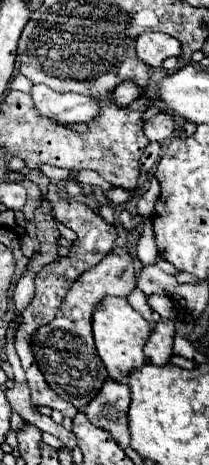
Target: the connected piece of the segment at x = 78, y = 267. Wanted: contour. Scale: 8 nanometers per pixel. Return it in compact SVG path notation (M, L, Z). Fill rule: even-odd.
M50 184L50 186L48 186L48 198L50 198L54 216L56 216L64 226L68 226L70 230L74 230L74 232L78 234L78 238L76 238L76 242L72 244L70 254L68 254L66 258L60 256L58 260L46 264L46 266L36 274L36 278L34 278L36 296L32 298L32 302L28 304L28 308L22 312L22 324L20 324L18 334L16 334L16 350L18 350L18 356L20 356L20 360L22 360L22 368L24 368L24 372L26 372L26 380L28 380L28 386L30 386L32 406L34 406L34 408L38 408L38 406L48 406L48 408L52 408L52 410L60 410L60 412L62 412L64 416L68 416L68 418L74 418L74 416L78 414L78 410L76 410L70 402L64 402L64 400L48 386L48 382L44 380L44 374L42 374L42 370L38 368L38 362L36 362L36 358L34 358L34 354L32 354L32 334L34 334L40 326L52 322L52 318L56 316L56 312L58 312L58 308L60 308L60 304L62 304L66 292L68 292L70 286L74 284L74 280L76 280L82 272L86 272L86 270L90 270L92 266L96 266L96 264L114 248L114 242L116 242L118 234L116 234L116 226L114 226L114 224L108 224L108 222L106 222L98 212L94 212L90 206L86 206L86 204L82 204L82 202L76 202L76 200L70 200L70 198L66 198L66 196L62 196L62 194L64 194L62 188L58 188L56 184Z

